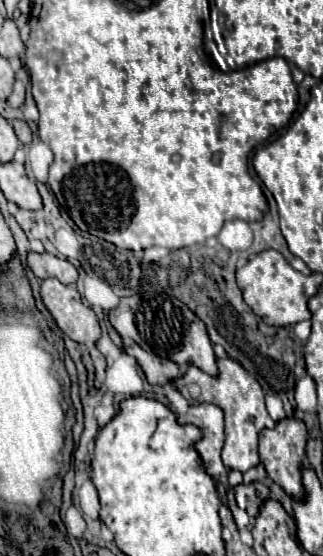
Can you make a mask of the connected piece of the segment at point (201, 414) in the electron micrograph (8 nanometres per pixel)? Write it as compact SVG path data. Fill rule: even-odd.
M196 404L190 406L186 414L178 414L178 422L192 424L202 430L202 440L198 440L198 454L204 462L206 472L214 480L220 480L220 476L228 472L220 458L220 450L224 444L222 410L214 404Z

